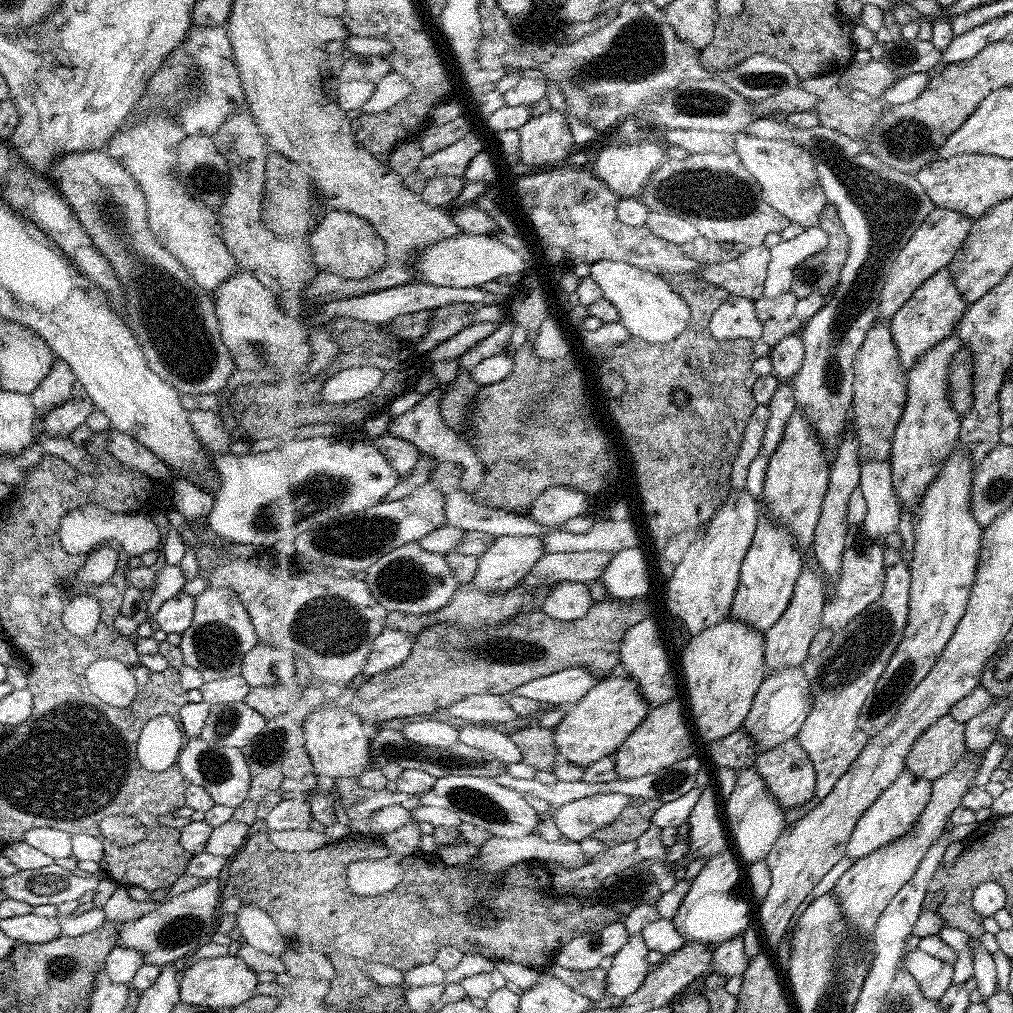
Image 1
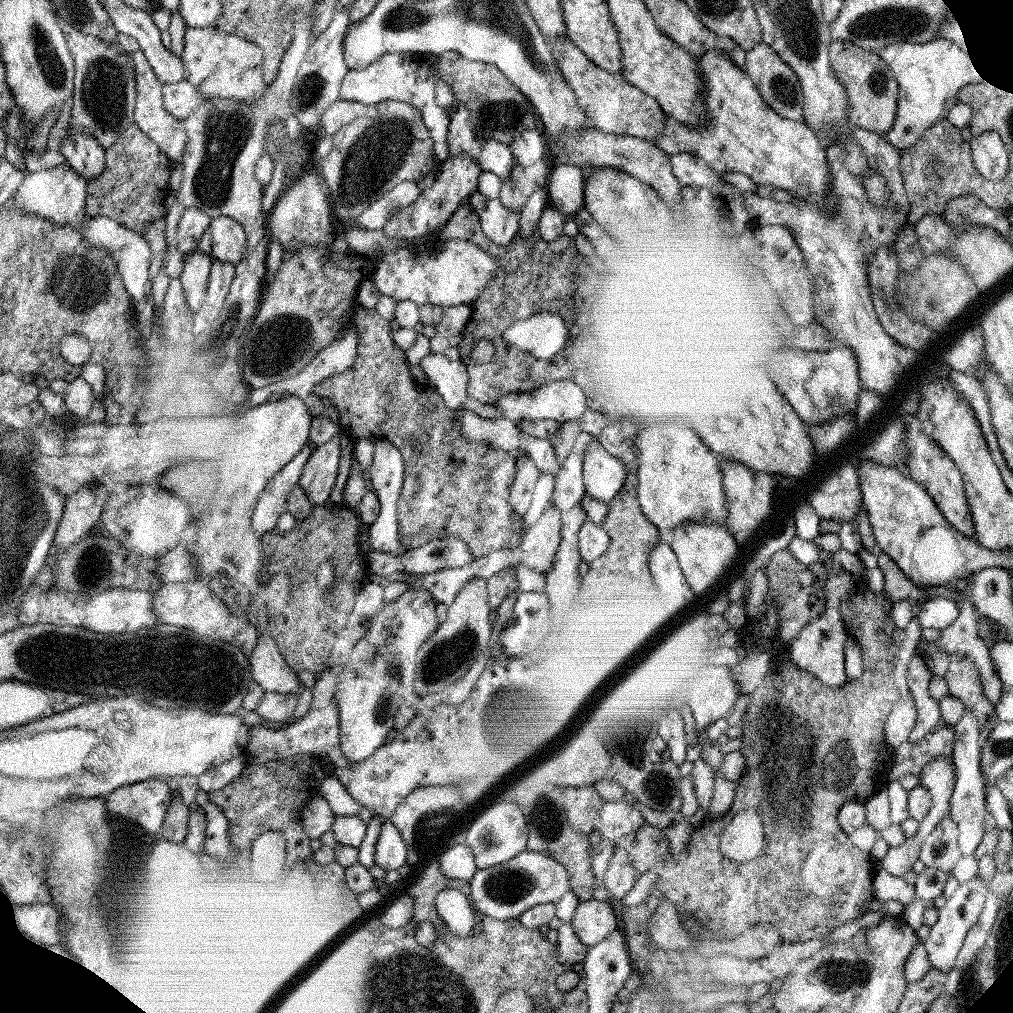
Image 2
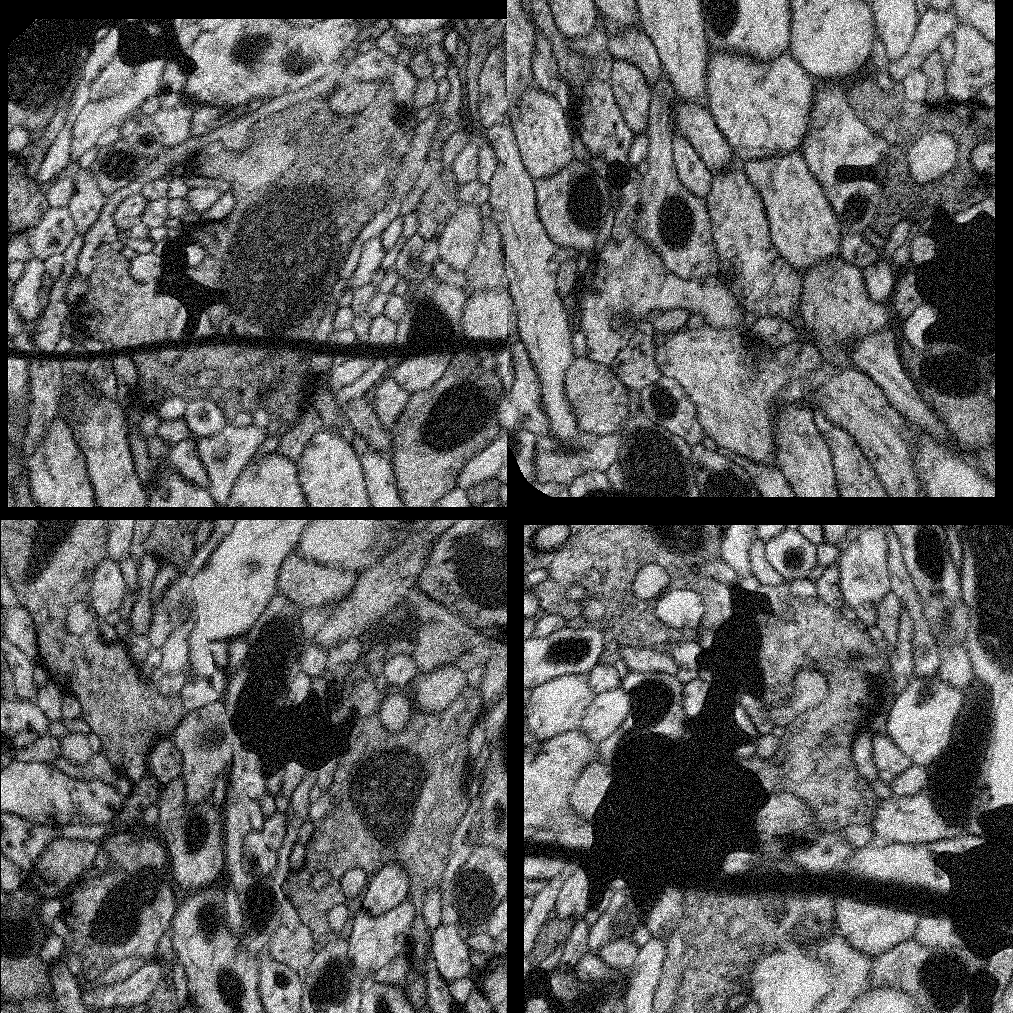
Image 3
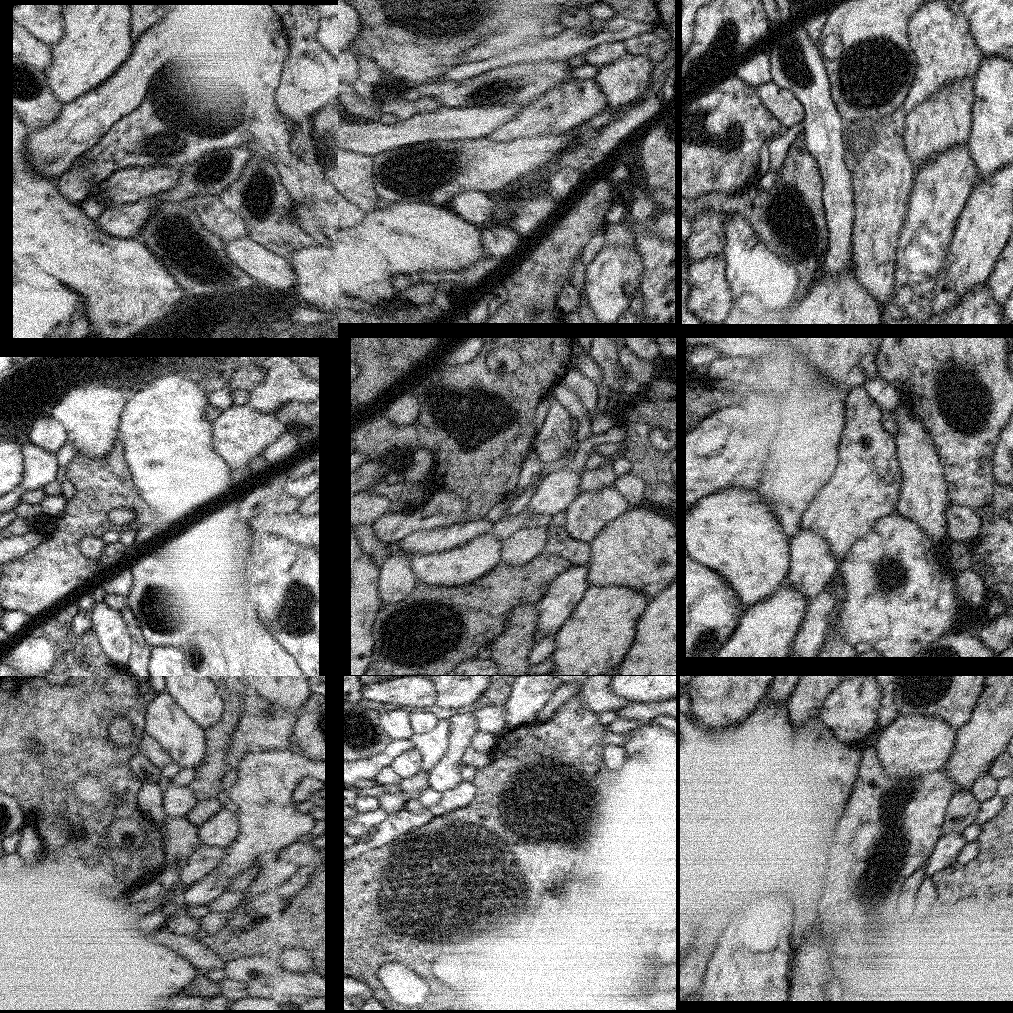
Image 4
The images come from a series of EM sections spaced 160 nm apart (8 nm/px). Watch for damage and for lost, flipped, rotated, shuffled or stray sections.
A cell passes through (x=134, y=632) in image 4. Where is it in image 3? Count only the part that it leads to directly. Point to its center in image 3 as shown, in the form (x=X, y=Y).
(x=641, y=659)

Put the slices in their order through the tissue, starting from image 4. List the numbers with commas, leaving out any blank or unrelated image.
4, 3, 2, 1

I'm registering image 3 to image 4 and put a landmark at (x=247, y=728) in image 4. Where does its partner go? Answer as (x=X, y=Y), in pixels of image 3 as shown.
(x=505, y=264)

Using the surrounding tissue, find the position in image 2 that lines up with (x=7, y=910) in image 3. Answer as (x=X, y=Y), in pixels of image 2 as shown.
(x=487, y=148)

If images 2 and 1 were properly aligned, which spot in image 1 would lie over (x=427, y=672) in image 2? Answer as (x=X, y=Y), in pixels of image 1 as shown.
(x=315, y=529)

